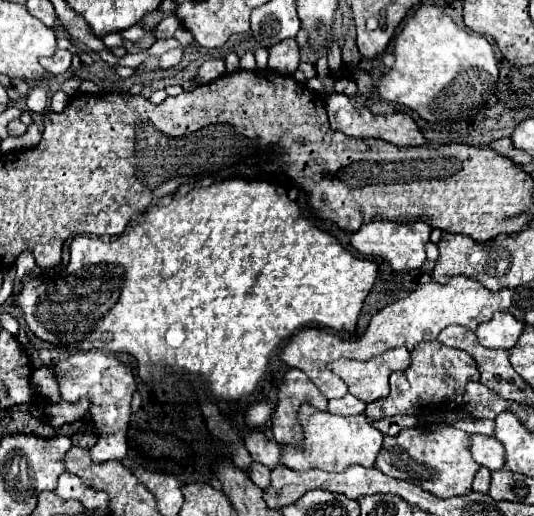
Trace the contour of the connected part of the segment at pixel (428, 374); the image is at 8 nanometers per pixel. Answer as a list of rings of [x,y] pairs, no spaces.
[[[438,339],[424,341],[410,353],[410,367],[390,375],[390,395],[386,399],[366,405],[366,417],[378,421],[386,415],[442,415],[462,405],[464,387],[468,381],[478,381],[478,367],[474,357],[462,349],[442,345]]]

